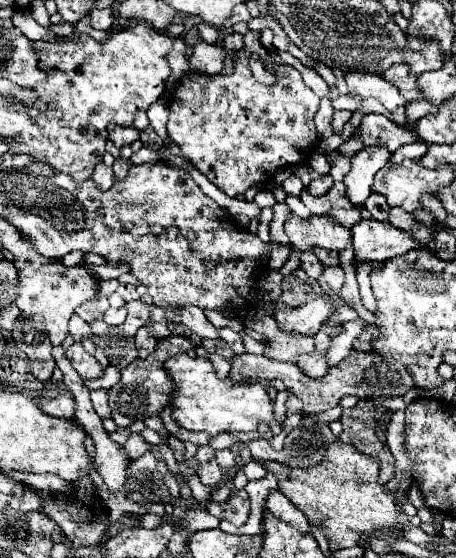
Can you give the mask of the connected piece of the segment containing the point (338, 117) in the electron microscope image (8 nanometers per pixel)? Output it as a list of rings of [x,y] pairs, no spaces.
[[[335,111],[333,113],[333,119],[331,119],[331,127],[333,127],[333,133],[341,133],[343,131],[343,127],[345,127],[345,123],[351,119],[351,115],[353,115],[353,111]]]

